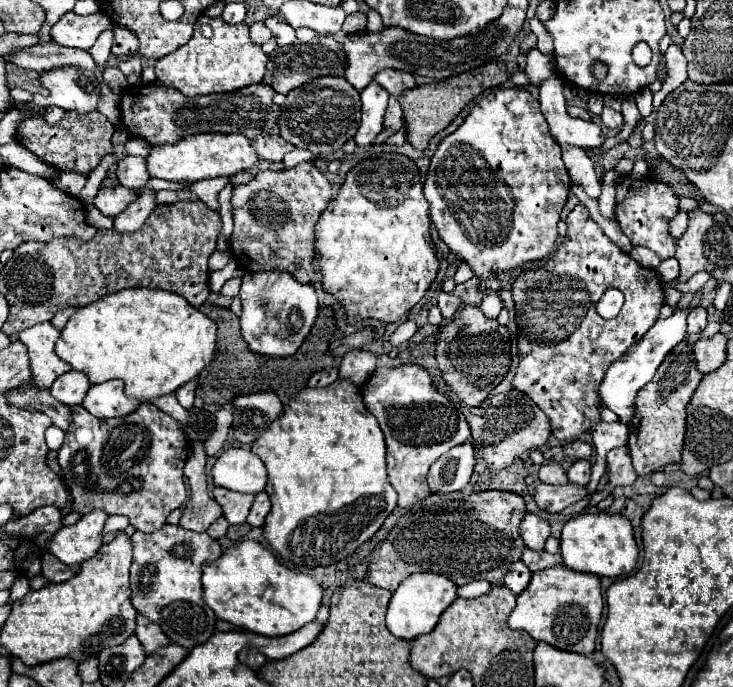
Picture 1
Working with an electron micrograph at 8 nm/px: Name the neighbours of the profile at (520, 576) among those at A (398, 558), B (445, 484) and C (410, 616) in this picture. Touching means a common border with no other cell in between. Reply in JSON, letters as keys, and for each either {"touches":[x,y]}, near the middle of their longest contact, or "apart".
{"A":{"touches":[507,570]},"B":"apart","C":"apart"}

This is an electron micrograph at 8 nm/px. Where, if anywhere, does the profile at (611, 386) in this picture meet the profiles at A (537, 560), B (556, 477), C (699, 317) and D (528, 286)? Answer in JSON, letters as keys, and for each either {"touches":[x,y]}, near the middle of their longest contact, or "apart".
{"A":"apart","B":"apart","C":{"touches":[687,318]},"D":{"touches":[619,358]}}

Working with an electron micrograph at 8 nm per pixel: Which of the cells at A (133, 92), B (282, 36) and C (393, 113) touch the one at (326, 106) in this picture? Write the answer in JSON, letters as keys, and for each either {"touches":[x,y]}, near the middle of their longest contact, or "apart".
{"A":{"touches":[279,128]},"B":"apart","C":"apart"}

